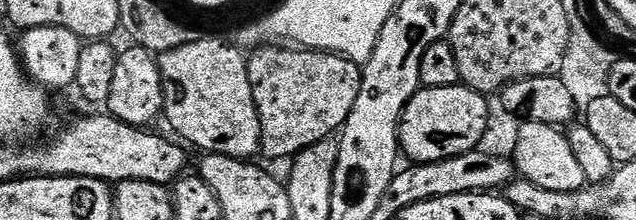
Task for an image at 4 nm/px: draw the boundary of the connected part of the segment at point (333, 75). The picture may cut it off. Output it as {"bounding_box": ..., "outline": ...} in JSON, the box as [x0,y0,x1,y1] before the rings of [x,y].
{"bounding_box":[246,45,362,159],"outline":[[[262,45],[254,48],[246,58],[251,91],[259,109],[261,129],[260,154],[267,159],[288,159],[302,154],[311,146],[334,136],[350,116],[351,108],[359,97],[362,68],[342,55],[312,49]]]}

